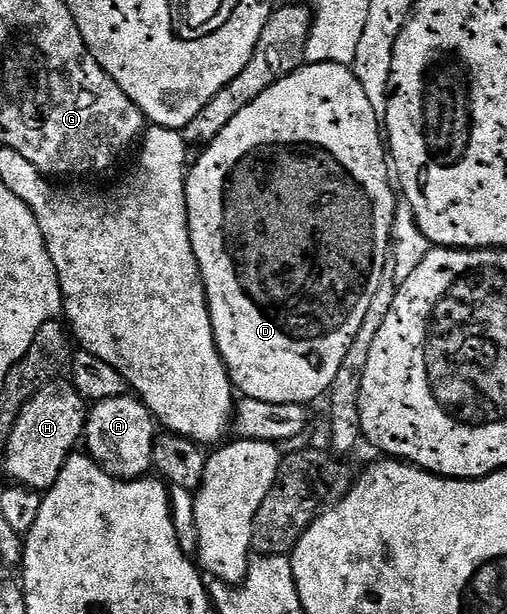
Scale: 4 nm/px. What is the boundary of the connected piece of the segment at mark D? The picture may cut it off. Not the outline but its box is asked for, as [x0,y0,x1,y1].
[184,62,392,404]

